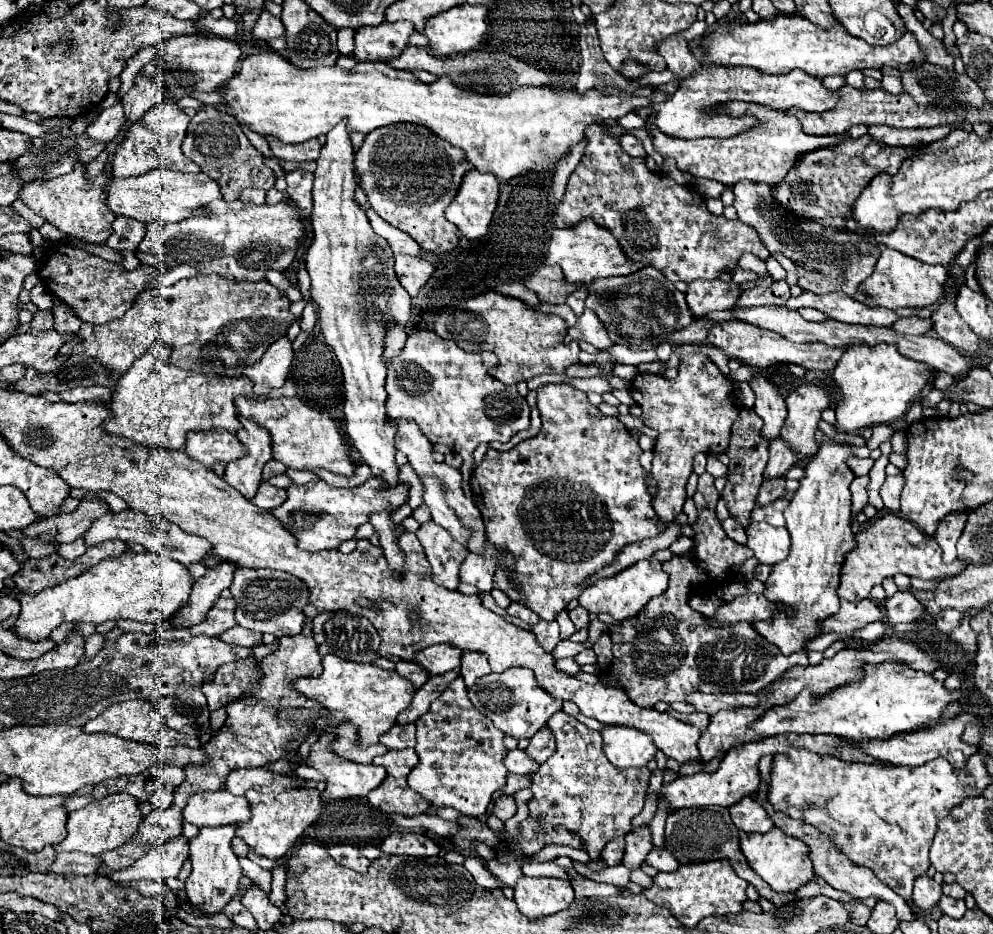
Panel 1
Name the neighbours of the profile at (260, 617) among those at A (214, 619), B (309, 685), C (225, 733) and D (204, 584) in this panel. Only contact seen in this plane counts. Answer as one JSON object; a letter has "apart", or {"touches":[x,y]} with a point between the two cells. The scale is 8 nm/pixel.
{"A":{"touches":[234,610]},"B":"apart","C":{"touches":[295,633]},"D":{"touches":[233,576]}}

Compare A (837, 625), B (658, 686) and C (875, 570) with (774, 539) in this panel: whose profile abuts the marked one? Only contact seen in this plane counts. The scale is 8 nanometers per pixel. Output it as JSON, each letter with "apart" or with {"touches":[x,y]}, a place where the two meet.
{"A":"apart","B":{"touches":[750,549]},"C":"apart"}

